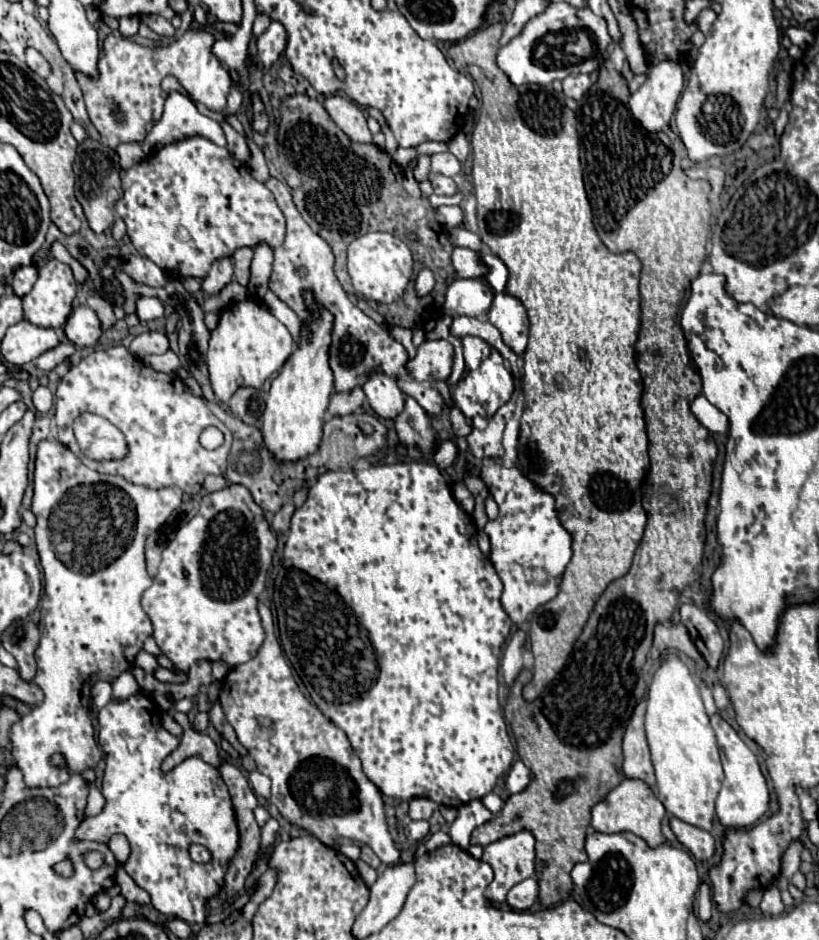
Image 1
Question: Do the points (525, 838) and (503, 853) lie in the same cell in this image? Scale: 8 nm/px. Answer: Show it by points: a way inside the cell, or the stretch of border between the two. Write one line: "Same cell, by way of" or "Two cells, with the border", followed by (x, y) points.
Same cell, by way of (524, 837)

